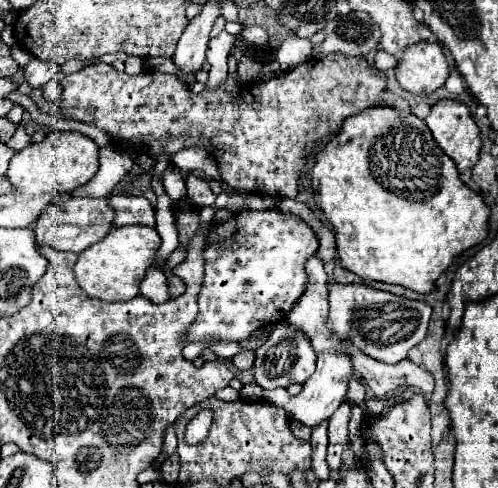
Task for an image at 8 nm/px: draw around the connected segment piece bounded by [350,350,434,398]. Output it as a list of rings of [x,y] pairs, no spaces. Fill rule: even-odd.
[[[352,350],[352,366],[354,372],[364,380],[364,384],[378,396],[388,396],[398,388],[414,386],[422,394],[432,394],[434,378],[422,366],[402,360],[398,364],[384,364],[364,356],[358,350]]]

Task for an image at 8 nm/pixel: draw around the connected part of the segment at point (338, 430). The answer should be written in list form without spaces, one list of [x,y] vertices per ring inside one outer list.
[[[346,402],[340,404],[336,414],[332,414],[328,424],[328,466],[332,470],[340,468],[340,454],[348,446],[348,420],[350,420],[350,406]]]

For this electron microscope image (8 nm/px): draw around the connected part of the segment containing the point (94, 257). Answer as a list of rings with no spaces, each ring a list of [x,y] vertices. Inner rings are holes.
[[[120,226],[112,228],[108,236],[84,252],[78,254],[78,262],[74,264],[74,278],[78,286],[92,298],[106,302],[130,300],[140,292],[140,280],[144,272],[154,260],[154,254],[160,246],[160,236],[156,228],[144,226]]]

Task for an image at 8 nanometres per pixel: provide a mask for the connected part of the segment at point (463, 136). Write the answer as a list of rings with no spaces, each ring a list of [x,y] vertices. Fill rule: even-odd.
[[[438,100],[430,108],[426,124],[438,146],[456,162],[458,172],[464,172],[478,162],[480,130],[462,102]]]

